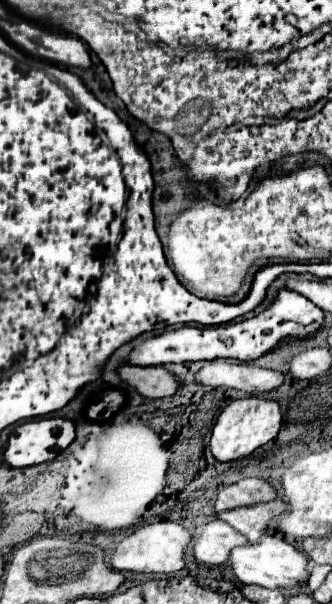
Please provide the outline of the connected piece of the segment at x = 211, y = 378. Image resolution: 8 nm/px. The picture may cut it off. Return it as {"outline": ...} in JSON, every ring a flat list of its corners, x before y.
{"outline":[[216,359,198,369,194,373,194,381,210,387,234,387,258,395,280,387,284,383,284,375,280,371,270,371,248,363,232,363,226,359]]}

